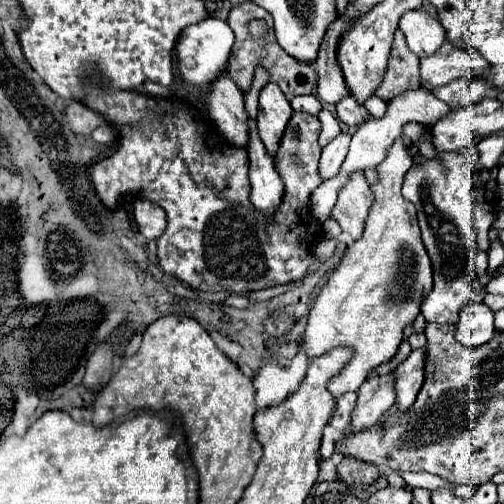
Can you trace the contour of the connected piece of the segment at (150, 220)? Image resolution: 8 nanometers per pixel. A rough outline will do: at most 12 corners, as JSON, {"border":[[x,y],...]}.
{"border":[[135,201],[139,233],[159,239],[167,225],[165,211],[151,201]]}

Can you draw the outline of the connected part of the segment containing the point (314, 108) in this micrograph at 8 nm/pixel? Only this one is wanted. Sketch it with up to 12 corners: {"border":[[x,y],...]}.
{"border":[[315,95],[293,97],[293,111],[317,115],[323,105]]}

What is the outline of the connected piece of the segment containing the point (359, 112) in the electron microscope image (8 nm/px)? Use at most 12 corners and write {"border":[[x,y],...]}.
{"border":[[353,95],[337,103],[337,117],[345,125],[361,125],[369,111]]}

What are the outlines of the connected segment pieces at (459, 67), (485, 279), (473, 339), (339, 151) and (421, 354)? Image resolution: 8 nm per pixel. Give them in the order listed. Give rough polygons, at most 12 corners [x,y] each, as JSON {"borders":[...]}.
{"borders":[[[445,41],[421,59],[421,85],[435,89],[479,77],[489,63]],[[477,251],[475,271],[480,283],[486,287],[492,278],[486,274],[487,252]],[[469,303],[457,323],[457,341],[469,349],[495,335],[493,311]],[[341,131],[323,147],[319,171],[331,179],[345,159],[351,141]],[[425,349],[411,355],[391,373],[397,411],[415,403],[423,385]]]}

